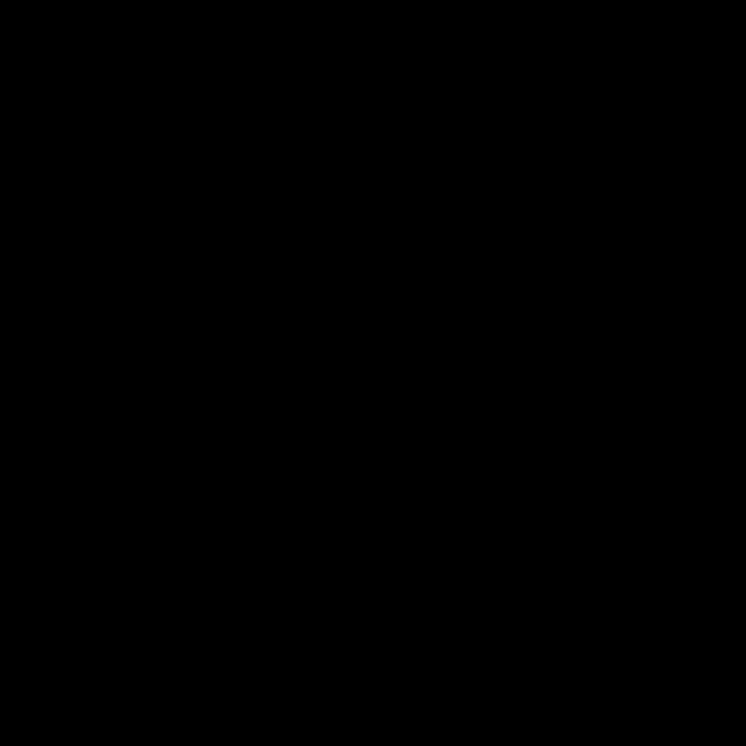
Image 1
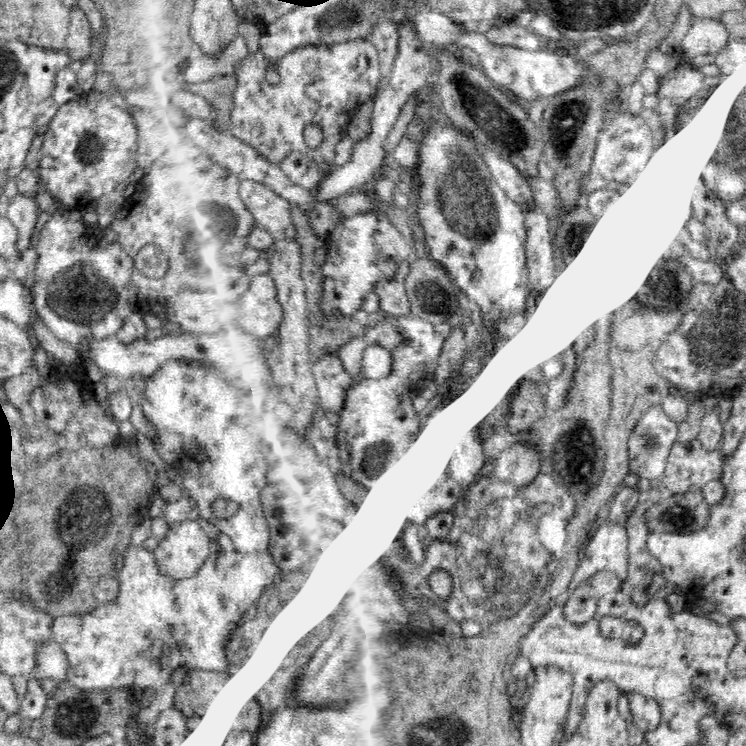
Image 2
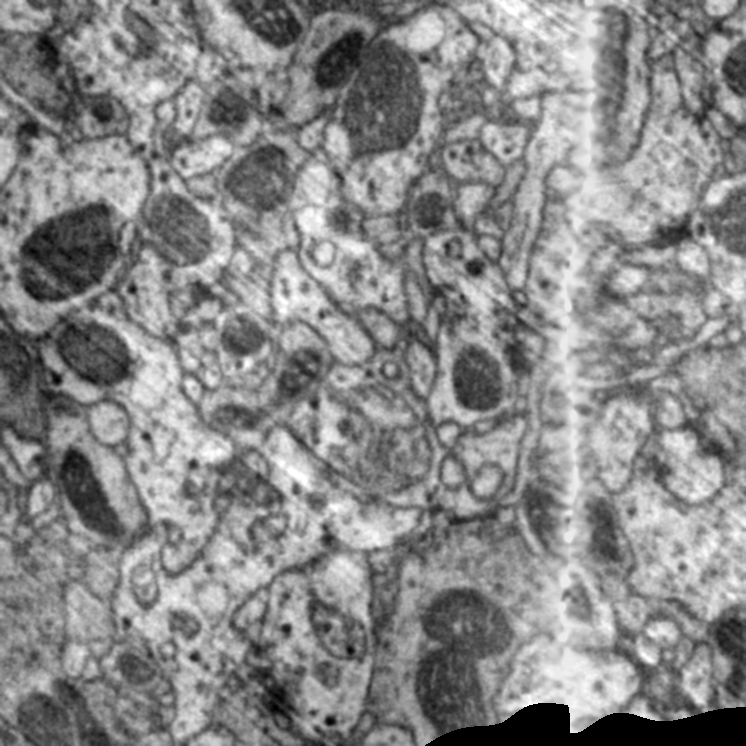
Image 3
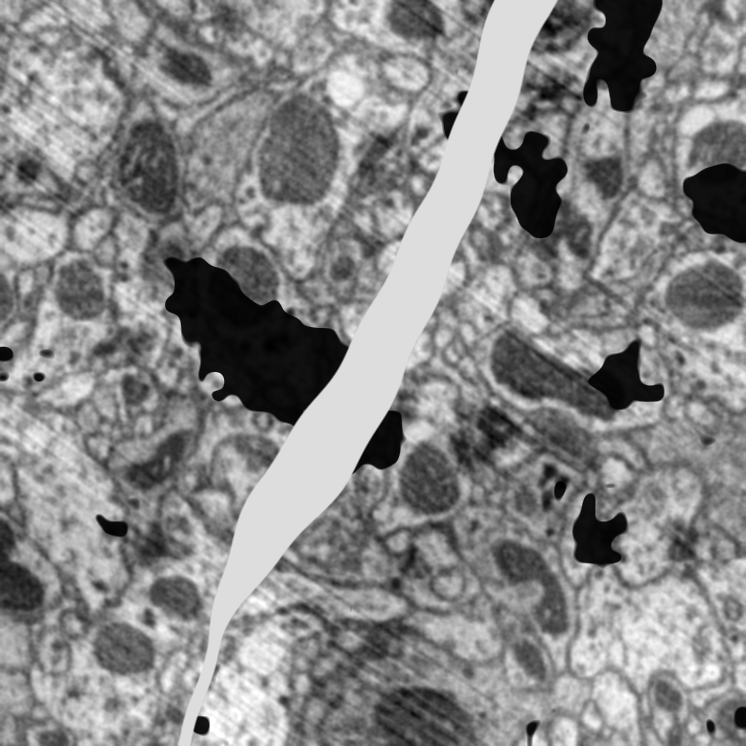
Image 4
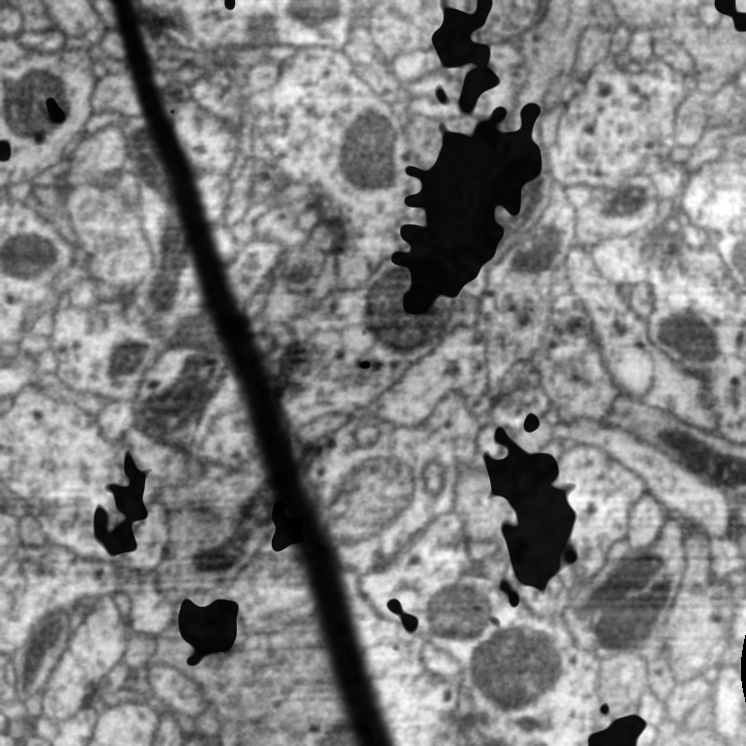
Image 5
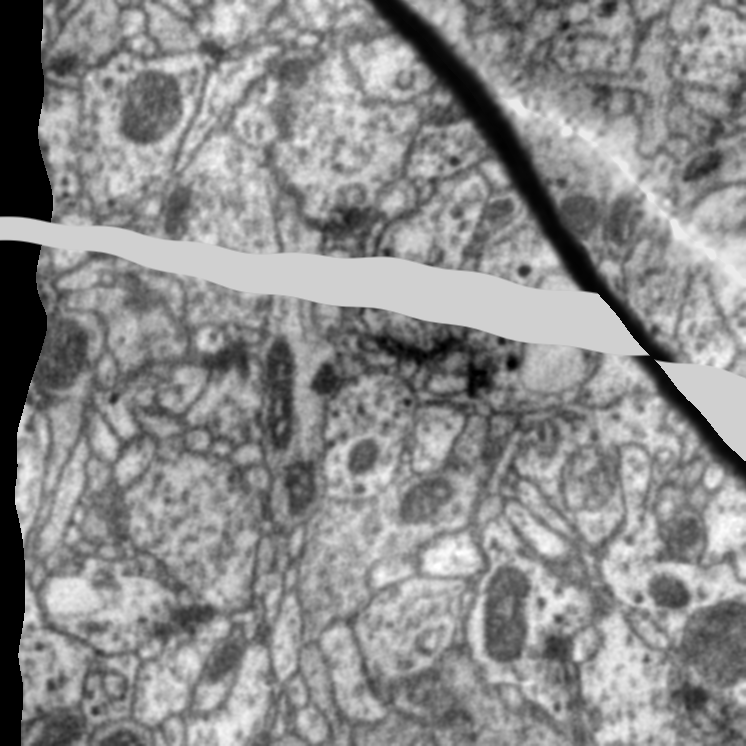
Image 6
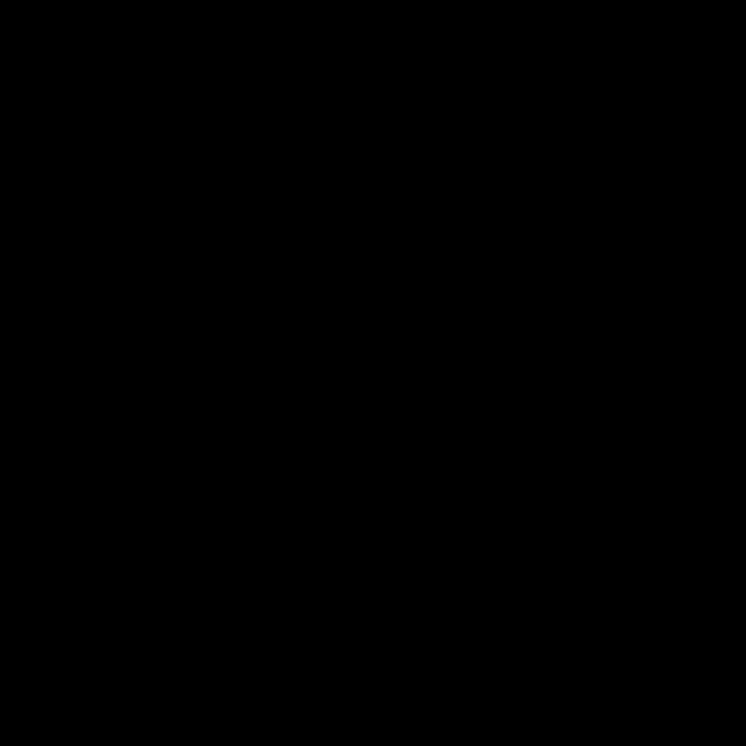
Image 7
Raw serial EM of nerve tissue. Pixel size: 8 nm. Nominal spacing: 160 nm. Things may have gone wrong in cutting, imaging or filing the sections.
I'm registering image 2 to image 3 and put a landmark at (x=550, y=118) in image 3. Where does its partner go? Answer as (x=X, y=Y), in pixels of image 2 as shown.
(x=283, y=194)

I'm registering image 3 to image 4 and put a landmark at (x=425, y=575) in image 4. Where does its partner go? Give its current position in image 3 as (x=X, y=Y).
(x=471, y=478)

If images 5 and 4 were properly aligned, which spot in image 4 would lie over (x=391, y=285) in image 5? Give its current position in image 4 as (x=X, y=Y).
(x=265, y=271)

